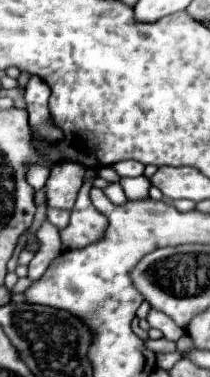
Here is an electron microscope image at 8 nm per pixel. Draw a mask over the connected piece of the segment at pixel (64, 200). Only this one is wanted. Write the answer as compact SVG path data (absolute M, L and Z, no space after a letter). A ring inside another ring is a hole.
M79 163L55 164L51 170L46 183L46 193L48 193L48 207L56 209L72 209L76 201L76 193L82 187L82 177L87 168ZM50 189L50 191L48 191Z

